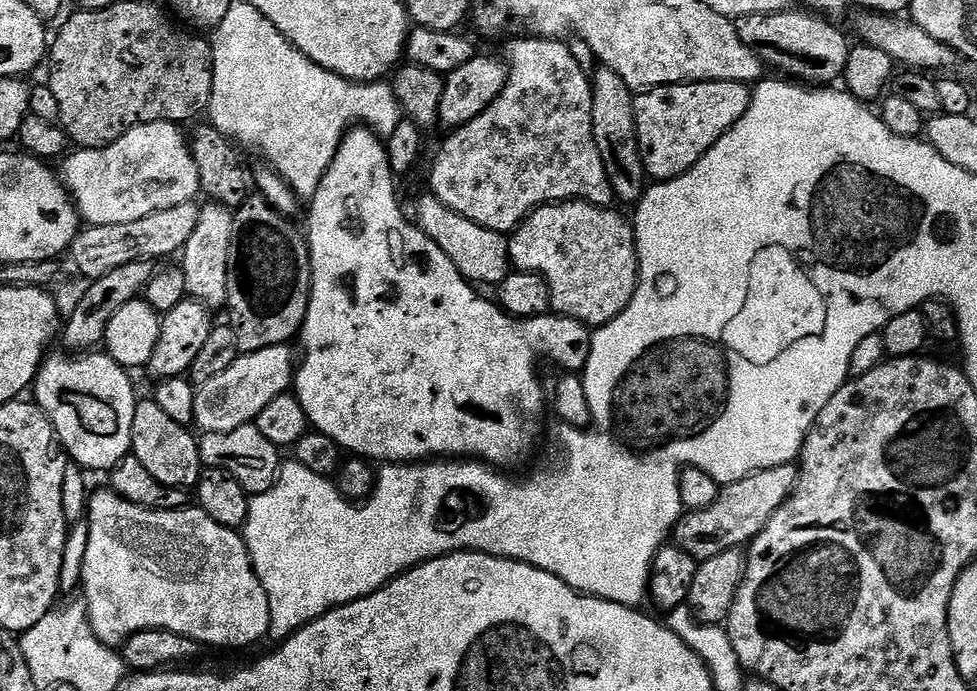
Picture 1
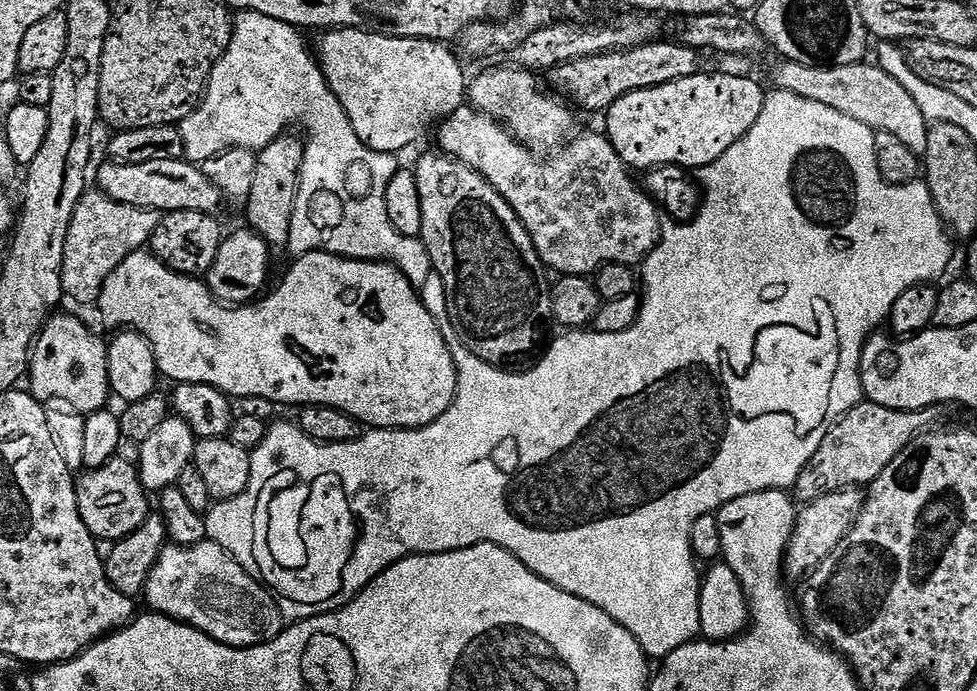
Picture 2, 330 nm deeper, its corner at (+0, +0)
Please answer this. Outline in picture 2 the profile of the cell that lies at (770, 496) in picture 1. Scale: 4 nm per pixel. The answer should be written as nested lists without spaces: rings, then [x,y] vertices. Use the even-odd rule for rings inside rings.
[[[867,402],[855,404],[828,429],[826,438],[822,438],[822,446],[818,446],[814,458],[810,458],[802,474],[798,474],[794,485],[795,495],[801,501],[811,502],[826,494],[843,492],[846,488],[870,486],[878,474],[882,474],[882,470],[886,470],[886,466],[898,458],[898,454],[908,452],[913,447],[912,439],[931,422],[932,415],[928,410],[903,412]]]

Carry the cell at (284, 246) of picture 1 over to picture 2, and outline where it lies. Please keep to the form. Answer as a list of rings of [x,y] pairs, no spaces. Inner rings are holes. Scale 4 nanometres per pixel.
[[[289,134],[277,135],[274,142],[259,149],[254,170],[254,186],[246,201],[248,220],[253,232],[257,232],[269,246],[276,250],[287,249],[290,238],[290,226],[294,214],[294,202],[300,185],[300,171],[304,161],[303,139]]]

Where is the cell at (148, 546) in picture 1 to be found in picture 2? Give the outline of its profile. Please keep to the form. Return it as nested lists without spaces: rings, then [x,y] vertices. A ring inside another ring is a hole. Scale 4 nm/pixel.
[[[210,539],[195,544],[192,548],[180,548],[169,543],[162,549],[158,562],[150,570],[142,596],[143,599],[148,599],[147,607],[151,611],[160,612],[172,620],[180,620],[199,632],[205,632],[210,638],[235,648],[249,648],[270,642],[278,638],[286,627],[284,616],[271,592],[250,573],[242,570],[239,562],[226,550],[222,550],[222,546]]]

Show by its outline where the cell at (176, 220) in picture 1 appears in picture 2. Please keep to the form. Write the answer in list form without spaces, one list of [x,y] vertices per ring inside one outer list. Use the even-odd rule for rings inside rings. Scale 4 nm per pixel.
[[[92,190],[85,191],[84,197],[80,199],[78,206],[74,210],[72,221],[70,222],[70,230],[66,234],[66,254],[64,255],[64,261],[62,262],[62,286],[64,287],[65,297],[67,297],[69,301],[72,299],[76,304],[95,305],[97,301],[99,301],[100,291],[106,282],[106,278],[110,278],[110,274],[114,274],[114,270],[117,268],[117,266],[120,265],[121,262],[124,261],[124,259],[128,257],[130,253],[143,249],[145,245],[151,241],[152,235],[158,226],[160,218],[161,213],[154,212],[151,208],[135,208],[129,204],[120,204],[117,200],[110,199],[110,197],[104,195],[104,193],[99,190],[93,190],[93,192]]]

